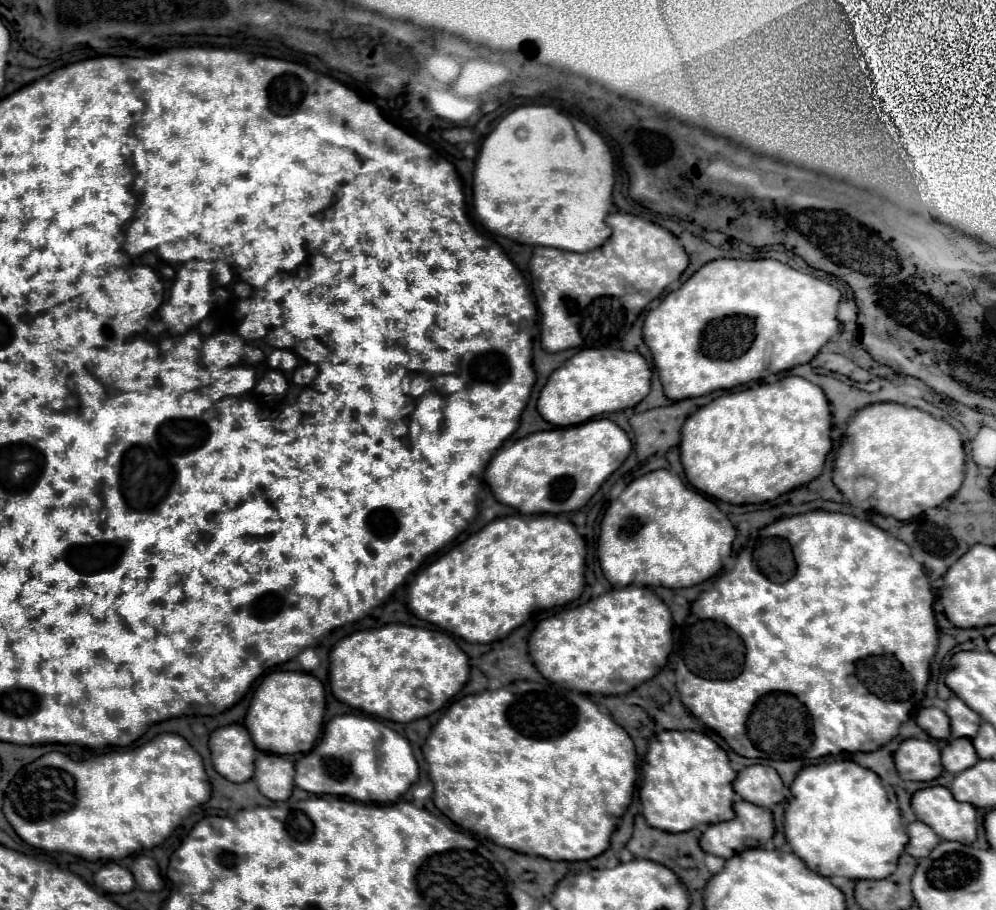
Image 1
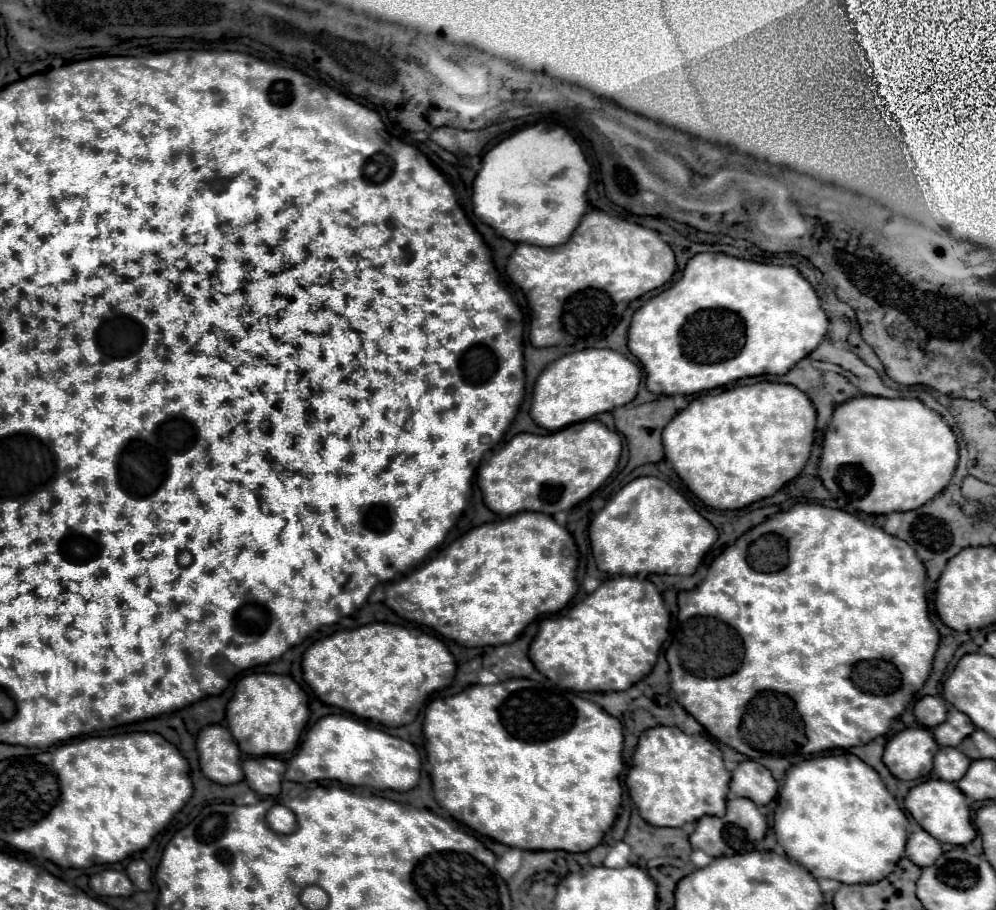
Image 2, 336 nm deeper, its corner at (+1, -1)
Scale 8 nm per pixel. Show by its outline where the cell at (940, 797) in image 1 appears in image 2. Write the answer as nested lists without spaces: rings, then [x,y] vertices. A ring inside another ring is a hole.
[[[928,779],[928,781],[924,781],[924,783],[920,783],[908,791],[904,805],[922,829],[928,831],[934,839],[938,839],[942,843],[966,845],[976,837],[976,831],[970,823],[968,799],[954,783],[948,783],[942,779]]]

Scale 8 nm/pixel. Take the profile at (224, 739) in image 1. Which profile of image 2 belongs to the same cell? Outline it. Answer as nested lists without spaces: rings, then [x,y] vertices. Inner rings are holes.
[[[208,725],[198,737],[202,773],[220,785],[234,785],[244,779],[240,749],[224,725]]]

